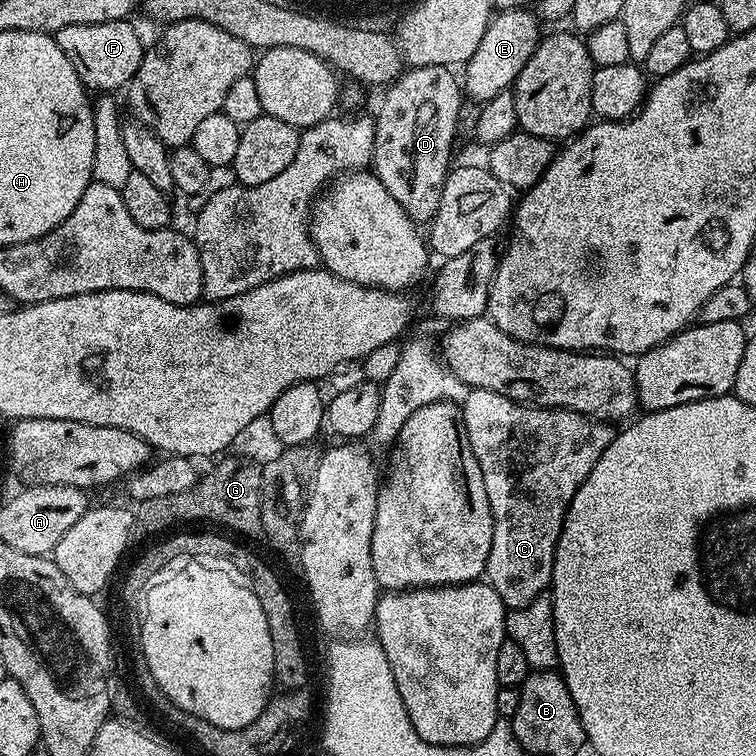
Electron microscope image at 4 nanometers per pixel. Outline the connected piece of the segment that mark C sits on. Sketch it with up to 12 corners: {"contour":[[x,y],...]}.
{"contour":[[471,389],[505,609],[549,591],[611,423]]}

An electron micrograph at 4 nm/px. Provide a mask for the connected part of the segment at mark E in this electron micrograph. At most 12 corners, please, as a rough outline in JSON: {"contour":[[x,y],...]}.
{"contour":[[528,8],[497,11],[462,68],[477,102],[509,91],[542,39]]}

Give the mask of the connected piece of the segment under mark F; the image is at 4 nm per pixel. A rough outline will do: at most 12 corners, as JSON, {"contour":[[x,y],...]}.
{"contour":[[132,22],[54,33],[84,87],[131,85],[146,51]]}

